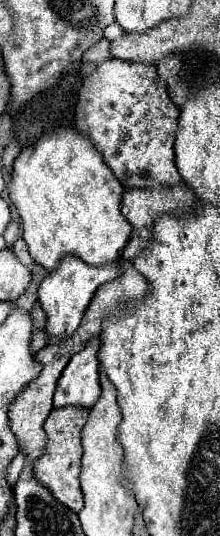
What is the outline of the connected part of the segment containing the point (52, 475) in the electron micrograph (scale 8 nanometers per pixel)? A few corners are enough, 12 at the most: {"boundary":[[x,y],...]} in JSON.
{"boundary":[[53,409],[35,477],[79,513],[81,429],[89,409]]}

